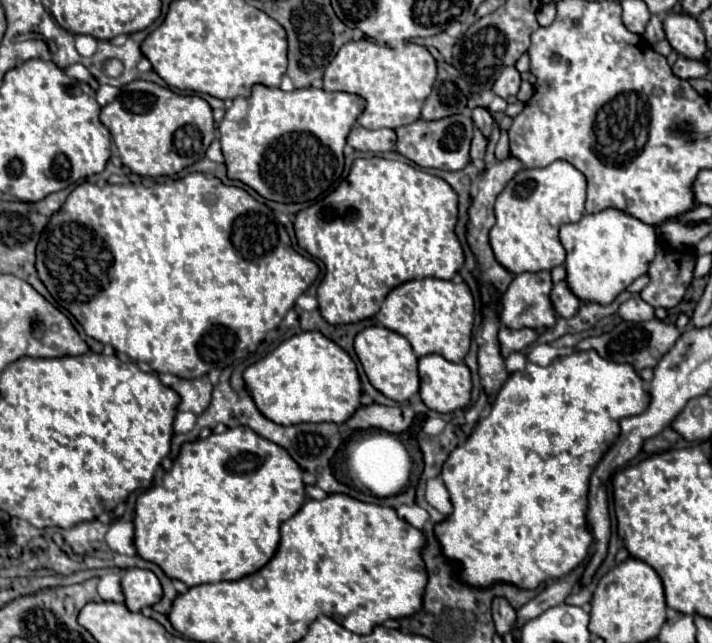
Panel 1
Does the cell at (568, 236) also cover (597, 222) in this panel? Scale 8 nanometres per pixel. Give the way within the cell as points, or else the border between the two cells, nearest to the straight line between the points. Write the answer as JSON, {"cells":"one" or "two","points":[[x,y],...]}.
{"cells":"one","points":[[567,235]]}

